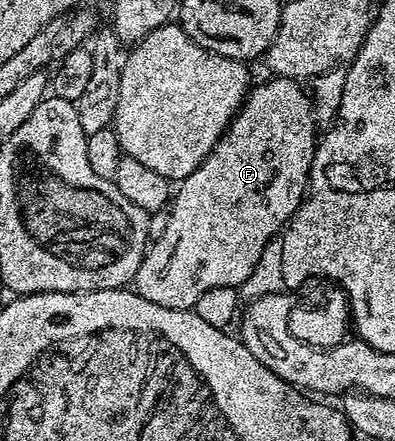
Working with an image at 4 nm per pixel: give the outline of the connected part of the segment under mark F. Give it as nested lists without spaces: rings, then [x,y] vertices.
[[[273,75],[267,79],[269,81],[264,81],[261,85],[253,84],[249,88],[244,104],[241,105],[236,116],[229,123],[228,130],[220,136],[218,143],[210,151],[210,155],[189,177],[179,182],[170,201],[170,223],[166,226],[166,231],[162,231],[162,239],[152,241],[149,244],[148,251],[136,272],[134,291],[138,295],[142,295],[142,299],[150,299],[150,303],[158,303],[158,307],[195,310],[198,299],[201,295],[206,295],[206,291],[222,287],[239,287],[243,281],[250,279],[250,271],[254,271],[254,266],[258,263],[258,258],[262,255],[266,243],[274,240],[298,211],[301,201],[304,200],[304,194],[308,192],[308,172],[312,166],[312,156],[318,140],[318,122],[314,112],[314,102],[309,90],[305,86],[303,89],[300,86],[303,84],[299,80]]]

